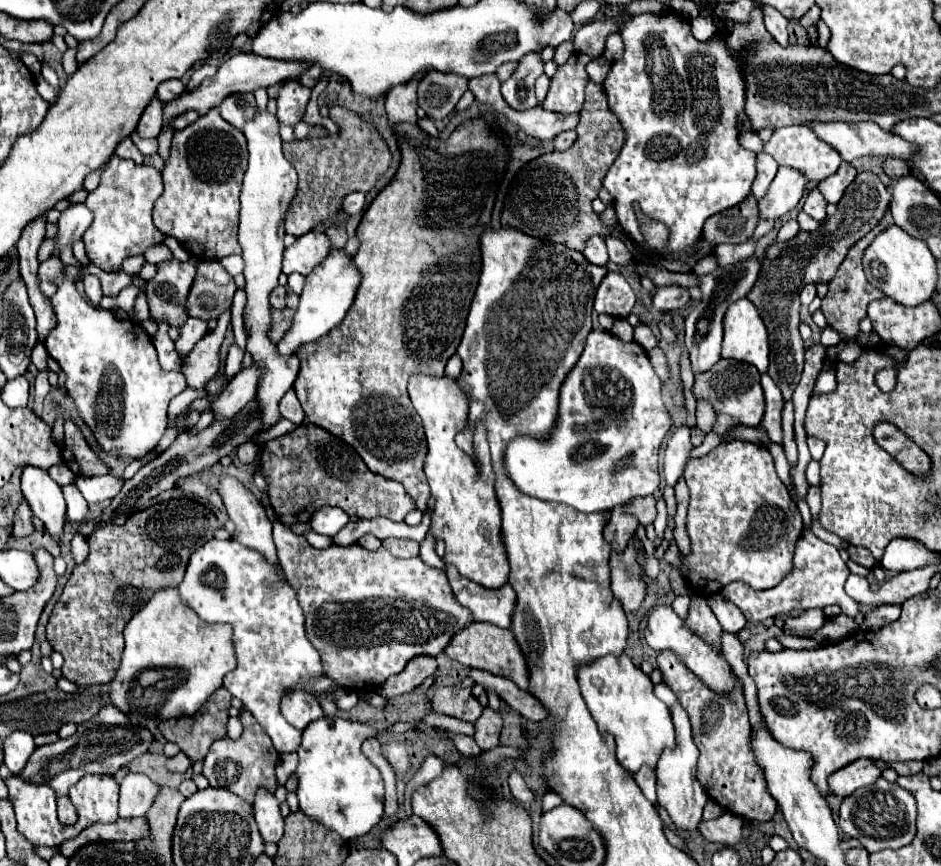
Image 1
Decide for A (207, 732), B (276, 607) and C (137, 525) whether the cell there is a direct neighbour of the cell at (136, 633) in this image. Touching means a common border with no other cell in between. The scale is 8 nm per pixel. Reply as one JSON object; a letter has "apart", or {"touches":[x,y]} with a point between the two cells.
{"A":{"touches":[191,715]},"B":{"touches":[212,624]},"C":{"touches":[126,624]}}

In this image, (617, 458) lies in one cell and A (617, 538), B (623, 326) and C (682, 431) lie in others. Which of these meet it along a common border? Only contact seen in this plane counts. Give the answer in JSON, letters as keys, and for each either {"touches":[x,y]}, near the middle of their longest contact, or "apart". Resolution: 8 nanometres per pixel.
{"A":{"touches":[617,505]},"B":{"touches":[620,338]},"C":{"touches":[660,471]}}

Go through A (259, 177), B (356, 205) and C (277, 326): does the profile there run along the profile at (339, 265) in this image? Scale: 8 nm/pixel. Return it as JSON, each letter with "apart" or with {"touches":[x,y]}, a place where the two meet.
{"A":{"touches":[280,354]},"B":"apart","C":{"touches":[287,327]}}

